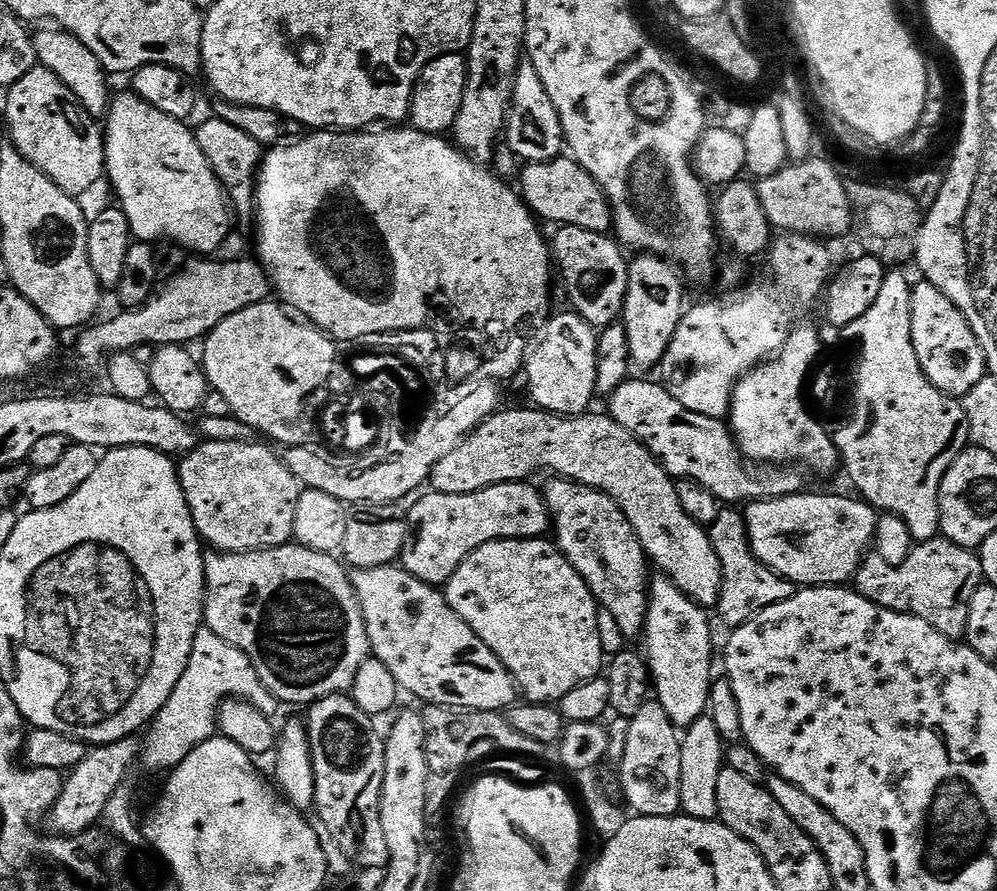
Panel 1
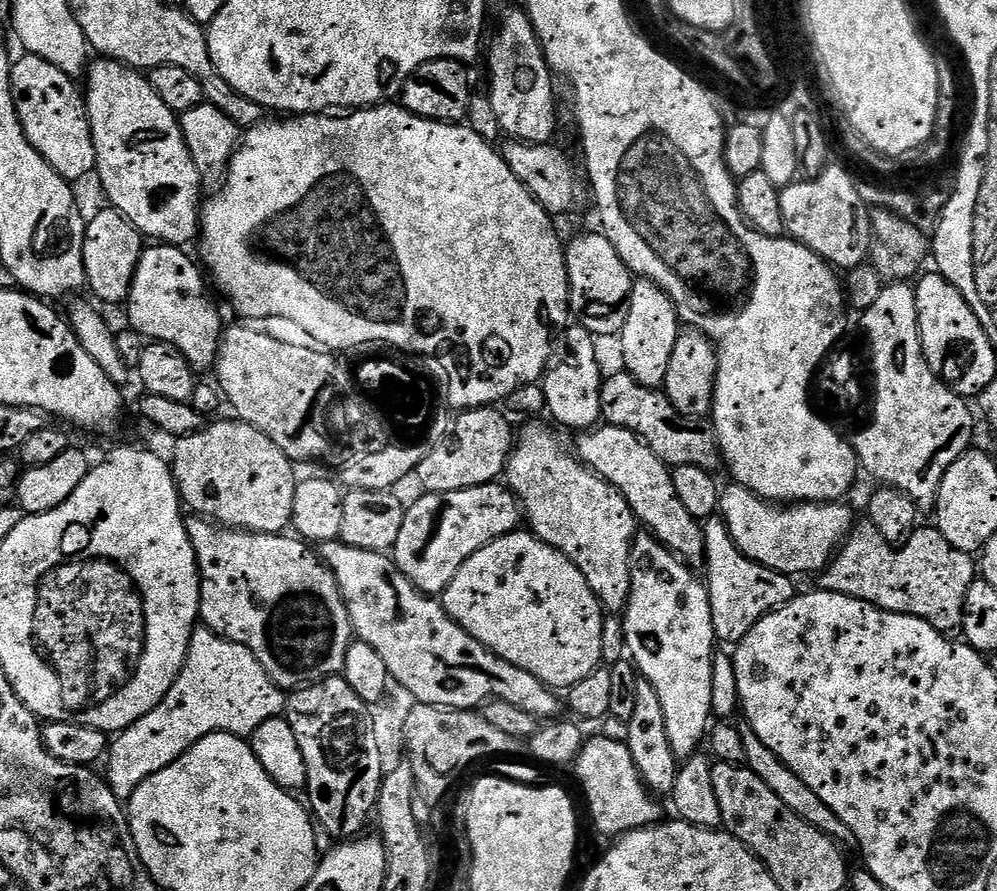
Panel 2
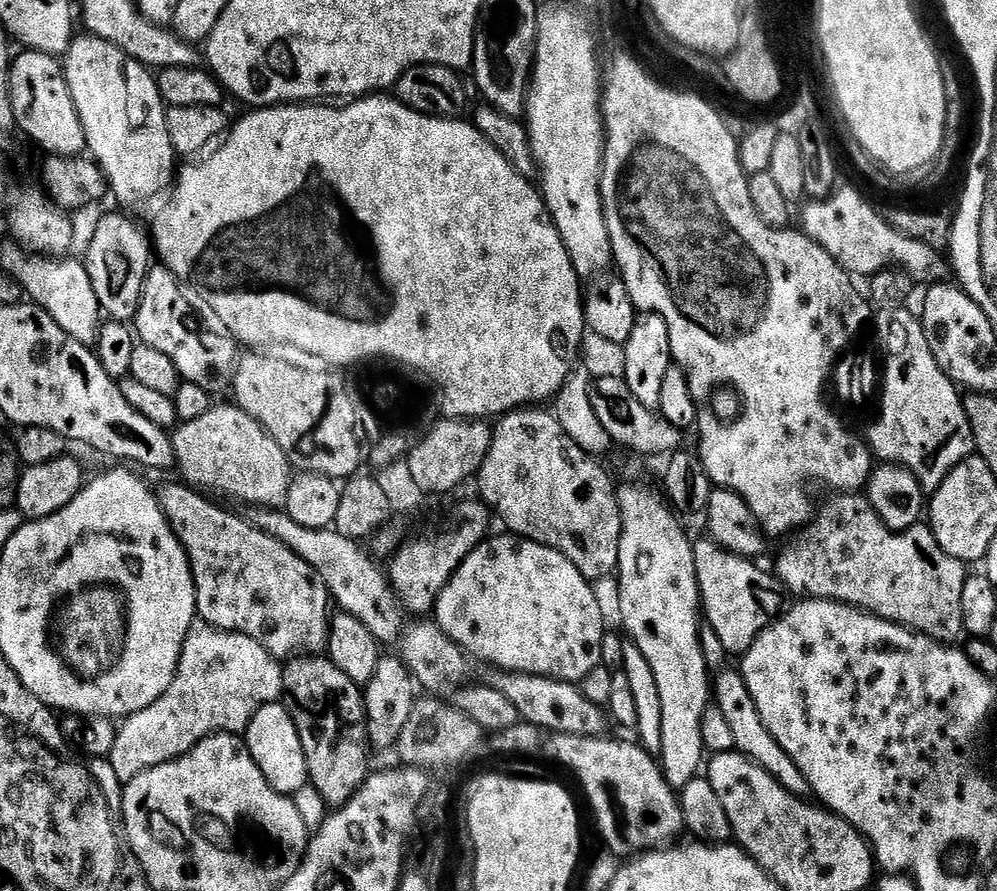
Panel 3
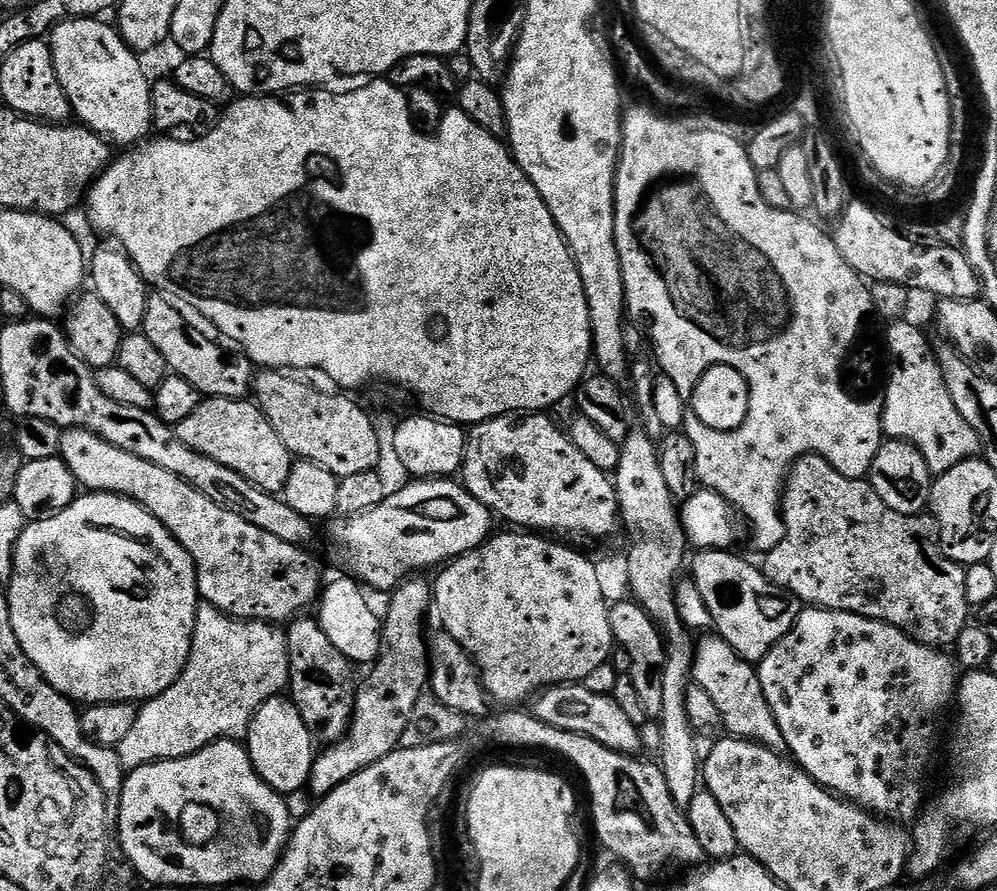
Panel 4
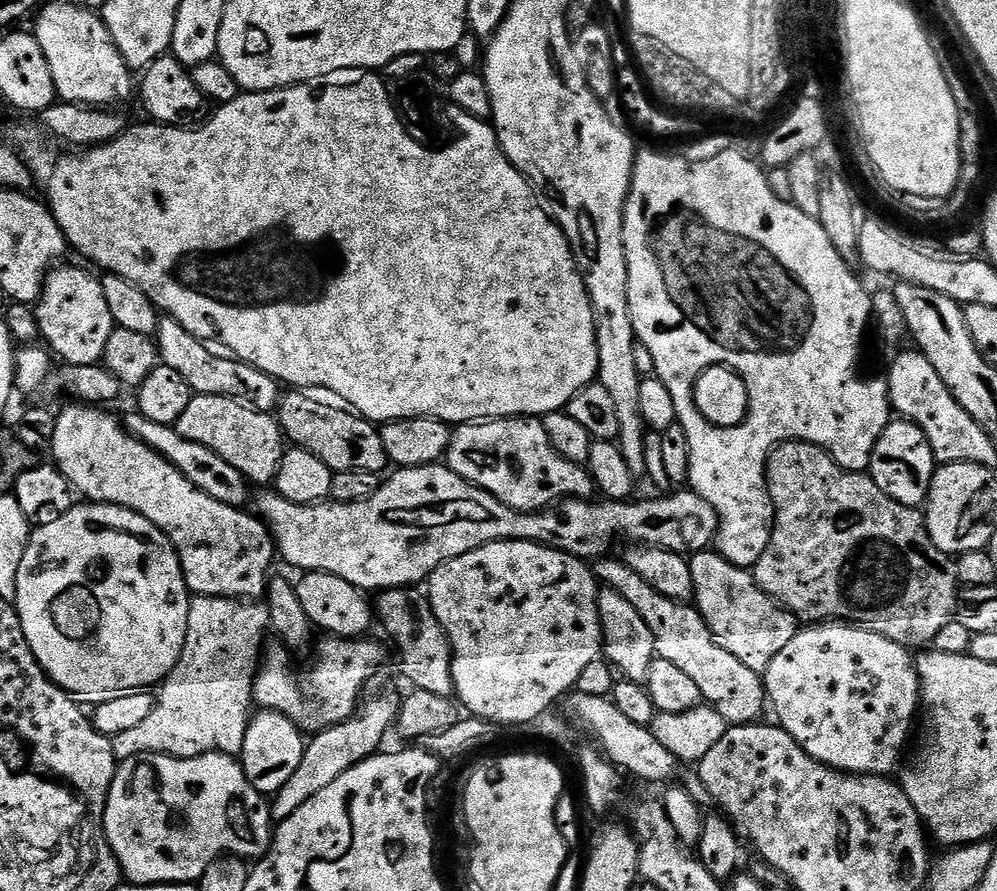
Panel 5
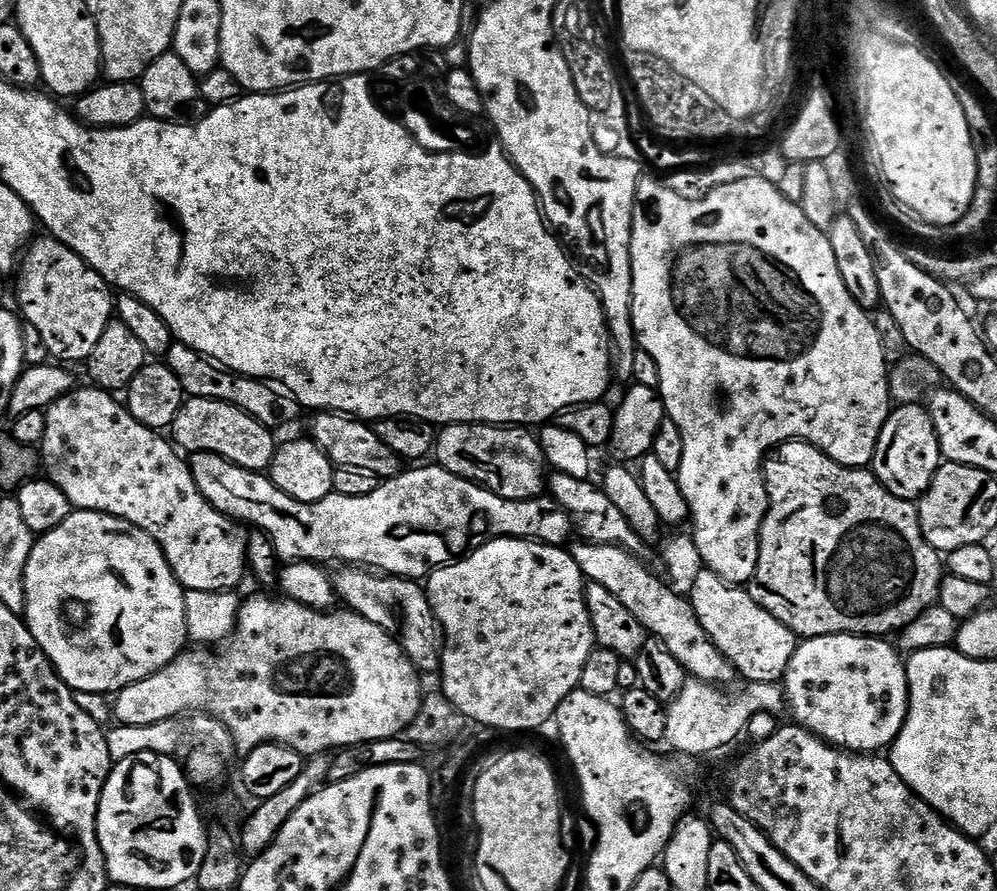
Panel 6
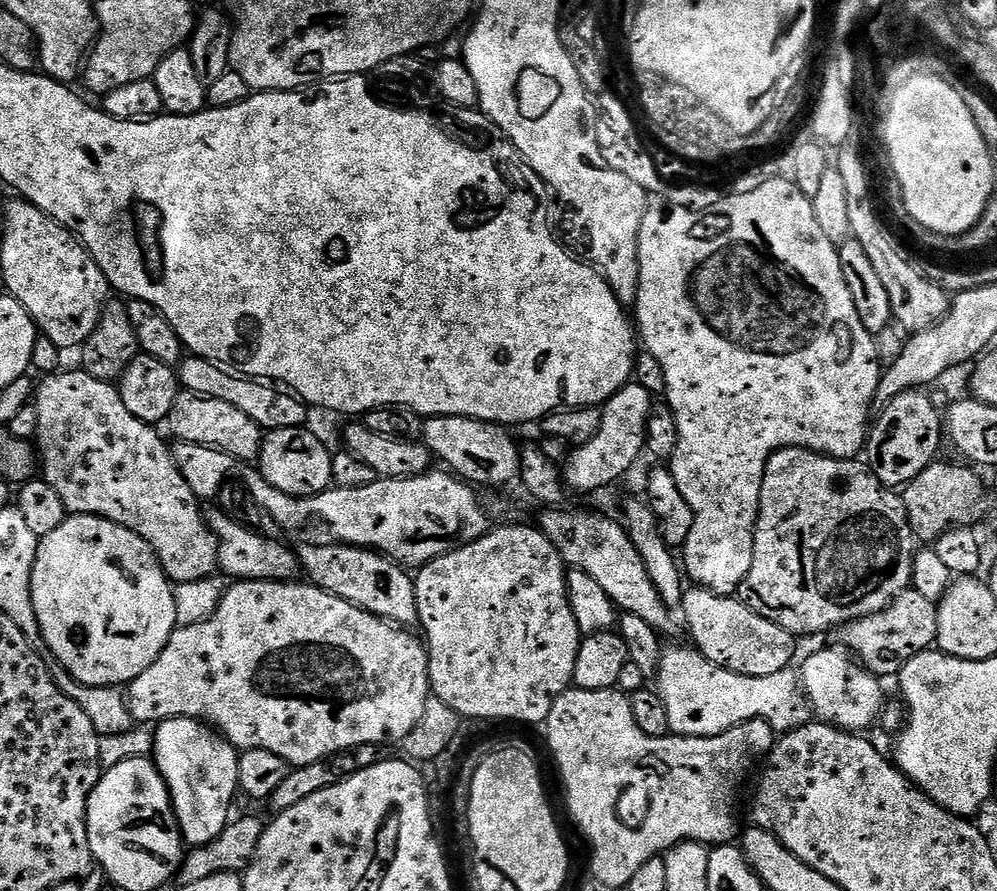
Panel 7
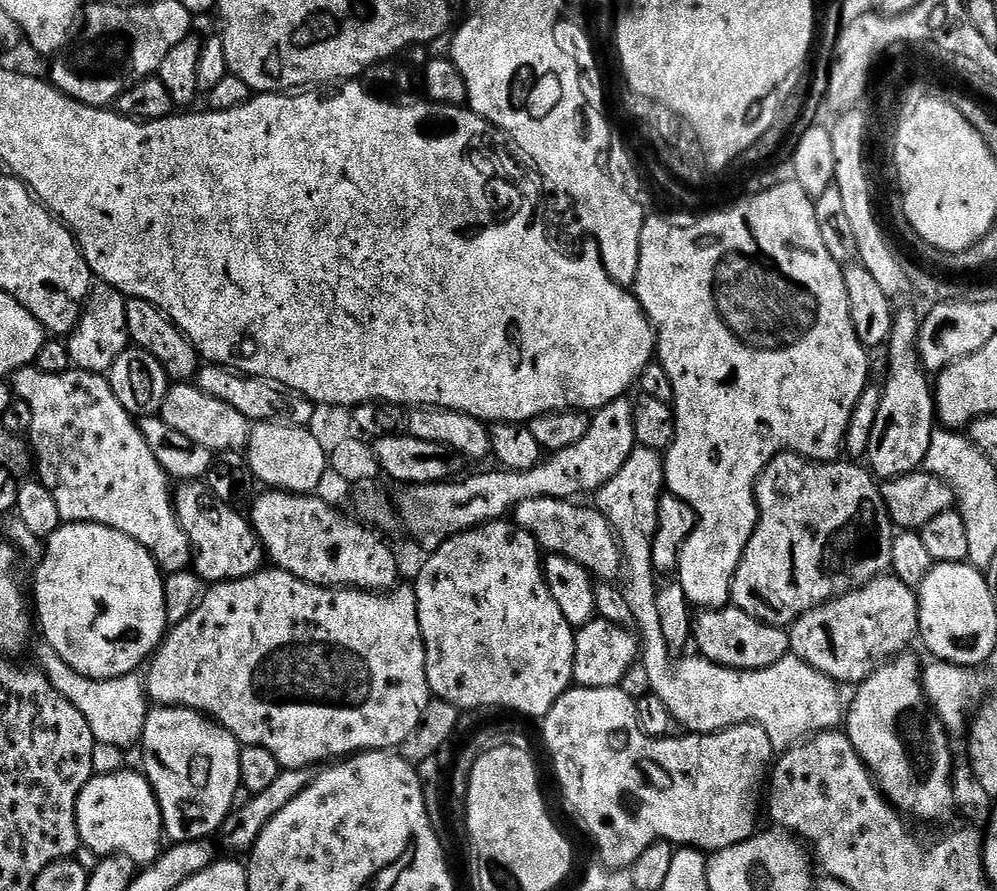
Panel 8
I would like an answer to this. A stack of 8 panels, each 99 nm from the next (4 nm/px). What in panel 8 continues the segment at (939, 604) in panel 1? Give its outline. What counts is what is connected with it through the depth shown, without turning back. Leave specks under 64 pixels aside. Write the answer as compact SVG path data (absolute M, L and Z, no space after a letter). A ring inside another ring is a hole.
M779 452L779 454L767 464L762 470L762 474L756 480L756 509L760 511L758 514L758 522L756 523L756 529L754 534L750 538L750 542L746 546L746 550L742 554L742 558L738 562L738 570L734 574L732 579L732 599L731 603L738 609L742 610L746 614L750 614L756 620L760 620L763 624L773 624L776 628L787 629L796 619L802 614L806 614L811 608L816 608L819 604L825 604L828 600L835 600L838 596L845 596L848 592L852 592L855 588L860 588L864 584L869 584L874 578L885 575L892 567L891 550L892 550L892 539L894 537L894 525L892 519L888 517L888 511L884 505L884 499L880 493L880 484L878 483L877 477L873 476L871 471L867 467L861 466L859 463L848 462L852 464L844 464L845 462L817 462L815 460L807 460L805 456L799 456L797 452Z

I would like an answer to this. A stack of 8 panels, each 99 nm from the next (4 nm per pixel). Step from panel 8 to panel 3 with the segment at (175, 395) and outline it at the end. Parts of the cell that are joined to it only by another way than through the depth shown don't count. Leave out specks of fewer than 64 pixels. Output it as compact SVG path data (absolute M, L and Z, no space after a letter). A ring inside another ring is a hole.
M214 406L202 418L185 420L171 433L172 449L176 455L175 467L180 468L181 474L185 476L181 477L197 490L208 494L221 492L222 495L233 496L236 500L245 500L243 503L248 506L283 509L288 502L288 491L294 475L294 469L288 463L288 455L259 422L250 418L250 414L246 414L238 406L231 407Z

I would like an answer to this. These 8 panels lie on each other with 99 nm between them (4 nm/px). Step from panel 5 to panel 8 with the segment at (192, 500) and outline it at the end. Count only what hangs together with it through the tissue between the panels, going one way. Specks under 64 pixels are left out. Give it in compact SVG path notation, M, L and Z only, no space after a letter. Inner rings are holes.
M29 366L18 369L11 377L10 385L15 399L26 402L26 406L30 406L30 411L34 417L30 433L30 447L34 453L34 468L38 473L40 483L46 486L46 490L50 490L54 502L58 505L58 514L61 521L66 524L101 524L102 526L110 526L114 530L134 538L134 542L138 542L143 546L154 557L161 573L189 571L190 565L193 563L192 543L186 538L184 527L181 526L180 520L176 517L174 488L170 483L170 477L168 473L162 470L162 466L158 466L158 458L154 458L154 450L150 450L150 446L146 446L146 438L142 438L139 423L126 411L122 406L122 402L118 402L118 398L114 398L114 390L110 386L107 375L81 372L79 370L69 370L62 374L46 374L38 367Z

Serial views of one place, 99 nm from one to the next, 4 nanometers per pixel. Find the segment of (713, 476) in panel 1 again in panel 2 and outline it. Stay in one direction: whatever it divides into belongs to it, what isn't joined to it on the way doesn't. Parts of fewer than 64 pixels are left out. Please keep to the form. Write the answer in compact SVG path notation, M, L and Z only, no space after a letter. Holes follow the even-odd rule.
M617 370L600 385L602 398L601 417L616 428L625 428L640 437L648 449L669 466L693 464L709 470L719 469L722 464L720 444L716 432L707 419L683 416L668 401L663 391L642 386L629 372Z

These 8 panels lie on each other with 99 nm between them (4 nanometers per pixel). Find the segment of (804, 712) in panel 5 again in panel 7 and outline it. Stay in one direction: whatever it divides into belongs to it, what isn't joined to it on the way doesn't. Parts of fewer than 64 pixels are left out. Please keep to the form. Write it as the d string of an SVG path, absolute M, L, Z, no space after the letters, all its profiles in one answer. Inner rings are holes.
M835 647L824 648L821 652L816 652L813 656L805 658L804 665L798 668L800 683L817 721L830 724L833 728L843 728L845 732L860 734L868 730L864 728L870 727L879 718L880 711L884 708L884 688L880 685L883 683L881 677L869 672L863 663L853 659L843 647Z

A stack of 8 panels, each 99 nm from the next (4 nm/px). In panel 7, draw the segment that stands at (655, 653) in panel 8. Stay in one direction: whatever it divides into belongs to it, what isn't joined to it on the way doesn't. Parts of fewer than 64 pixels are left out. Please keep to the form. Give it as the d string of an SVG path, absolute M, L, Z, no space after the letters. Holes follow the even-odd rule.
M665 647L654 677L655 691L662 698L662 706L666 706L675 735L717 736L747 720L765 720L773 732L783 734L809 723L810 705L795 671L770 674L766 678L734 674L711 664L695 647L687 647Z

